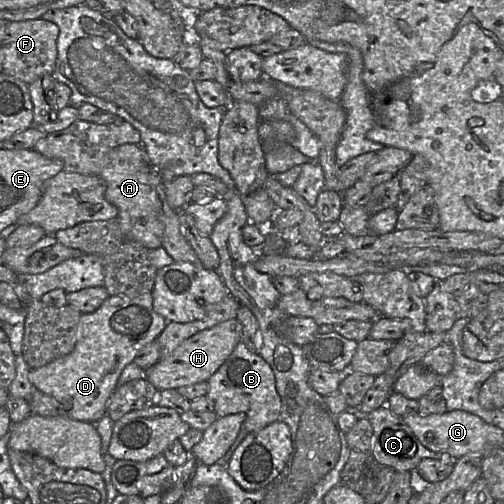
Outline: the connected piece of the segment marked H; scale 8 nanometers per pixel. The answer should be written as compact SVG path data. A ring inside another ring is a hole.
M230 319L196 333L183 341L170 356L145 370L144 379L158 391L207 382L242 341L242 329L237 319Z

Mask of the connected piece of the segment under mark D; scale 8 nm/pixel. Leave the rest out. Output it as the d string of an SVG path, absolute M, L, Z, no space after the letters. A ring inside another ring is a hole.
M148 292L136 297L109 296L94 312L81 314L74 350L46 366L30 369L29 381L36 389L56 398L62 404L68 417L96 424L107 415L108 402L118 387L118 380L123 369L133 363L137 354L147 344L157 340L165 327L166 320L153 309L152 293Z

